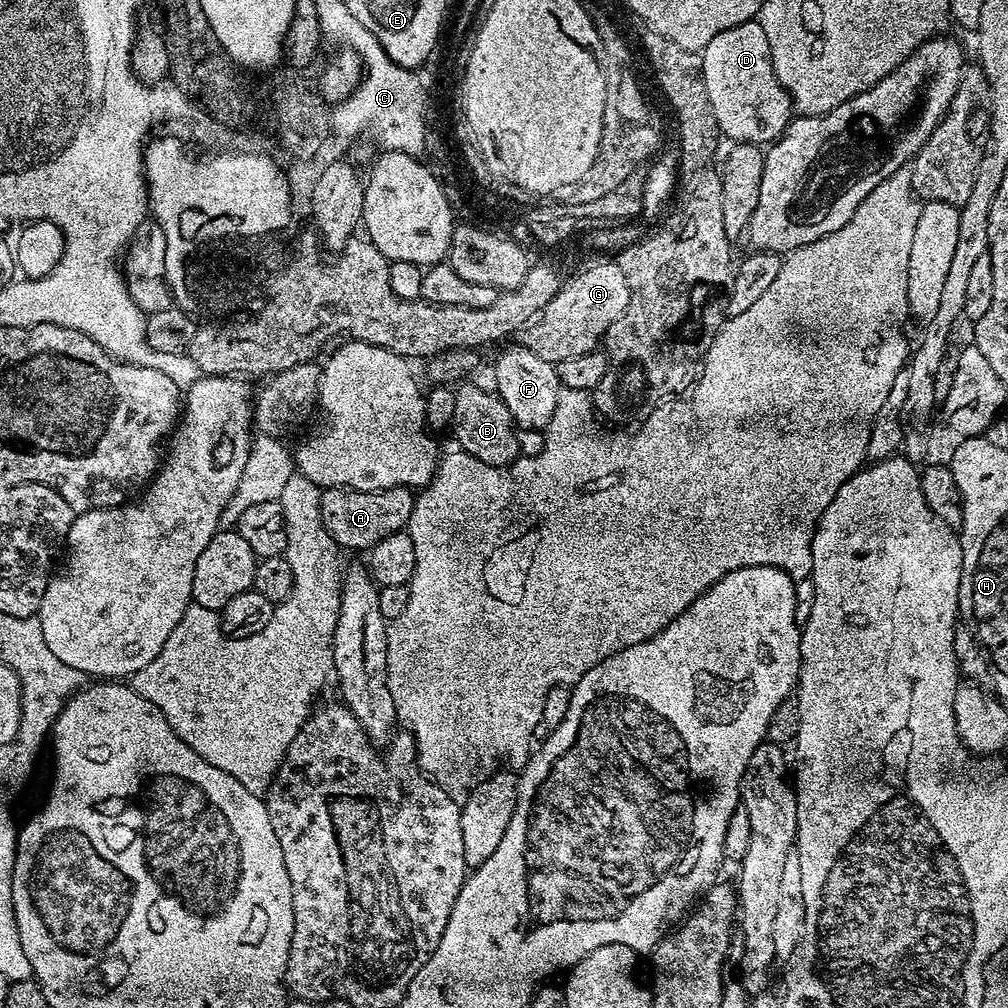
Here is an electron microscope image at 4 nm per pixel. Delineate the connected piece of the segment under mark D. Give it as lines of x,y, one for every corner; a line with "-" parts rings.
753,18
738,26
730,26
730,30
722,30
722,34
714,34
714,38
710,38
704,51
700,53
700,61
702,78
706,82
706,96
710,98
714,118
723,135
729,136
727,139
732,142
761,146
767,146
779,140
785,128
788,127
790,101
787,92
774,74
770,42
766,42
766,30
762,30
759,19

